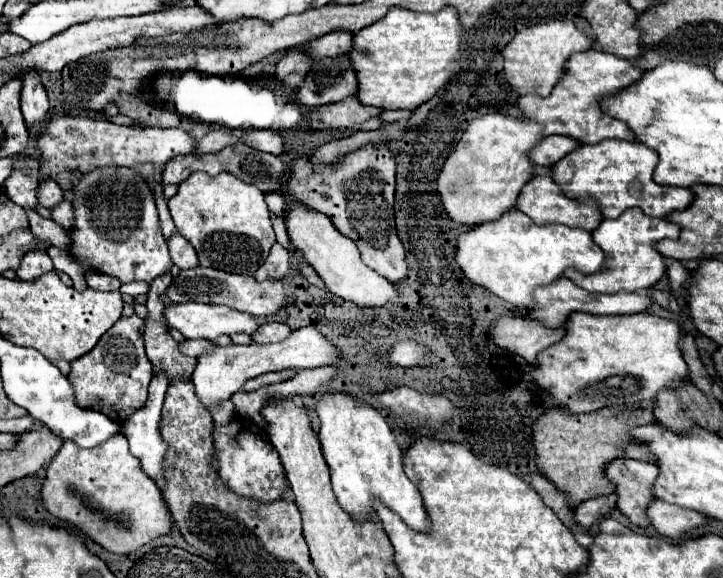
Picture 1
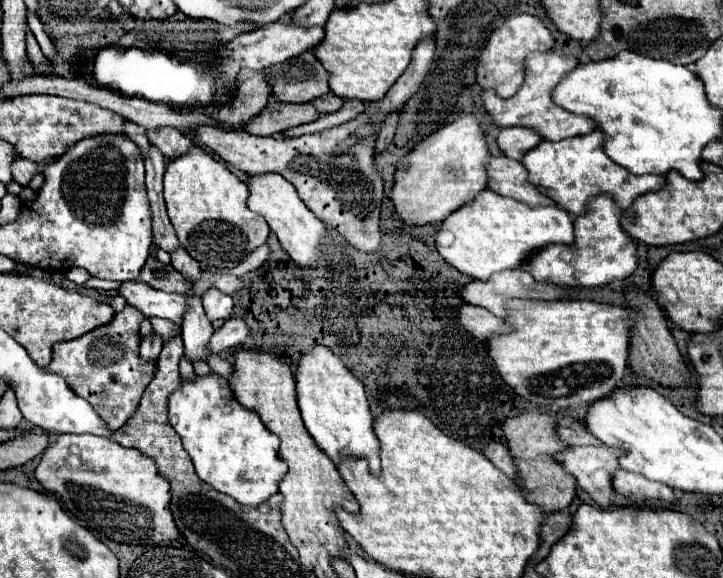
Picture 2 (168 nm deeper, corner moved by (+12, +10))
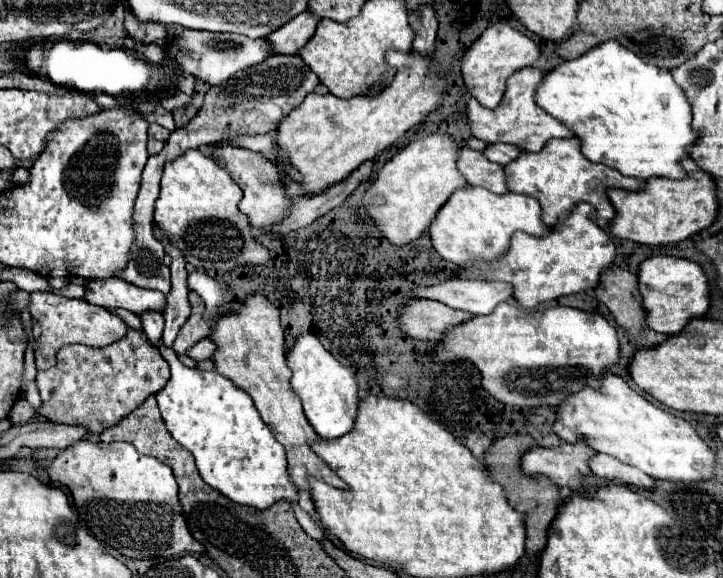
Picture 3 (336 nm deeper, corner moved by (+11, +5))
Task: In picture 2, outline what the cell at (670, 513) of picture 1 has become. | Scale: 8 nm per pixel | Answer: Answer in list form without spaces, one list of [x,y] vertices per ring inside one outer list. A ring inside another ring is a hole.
[[[620,470],[616,474],[614,488],[618,494],[624,494],[634,504],[646,504],[646,502],[654,502],[654,500],[662,500],[662,502],[678,500],[672,488],[668,488],[660,482],[652,482],[640,474],[626,472],[626,470]]]

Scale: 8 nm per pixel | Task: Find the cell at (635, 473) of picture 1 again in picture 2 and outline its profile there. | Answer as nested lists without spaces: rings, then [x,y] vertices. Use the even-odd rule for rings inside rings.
[[[574,446],[556,454],[564,468],[576,478],[578,486],[586,490],[602,508],[610,508],[616,496],[612,476],[620,468],[620,456],[620,450],[608,446]]]

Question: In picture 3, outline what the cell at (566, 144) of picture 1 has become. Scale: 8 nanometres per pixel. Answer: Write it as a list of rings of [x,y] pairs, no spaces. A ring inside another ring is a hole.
[[[495,143],[495,145],[487,145],[483,155],[493,161],[493,163],[499,163],[499,165],[507,165],[511,163],[513,159],[517,159],[521,153],[521,149],[513,147],[513,145],[505,145],[505,143]]]

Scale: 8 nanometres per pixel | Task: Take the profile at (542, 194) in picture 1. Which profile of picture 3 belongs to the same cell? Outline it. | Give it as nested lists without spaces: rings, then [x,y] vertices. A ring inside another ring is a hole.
[[[461,147],[459,157],[457,157],[457,169],[467,179],[469,185],[479,185],[499,195],[507,193],[503,167],[487,161],[481,151]]]

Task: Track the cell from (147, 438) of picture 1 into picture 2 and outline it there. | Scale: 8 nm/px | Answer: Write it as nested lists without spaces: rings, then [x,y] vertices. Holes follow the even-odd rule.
[[[152,334],[150,338],[144,338],[142,344],[140,344],[140,358],[144,362],[156,362],[158,356],[160,356],[160,350],[162,350],[162,340]]]

